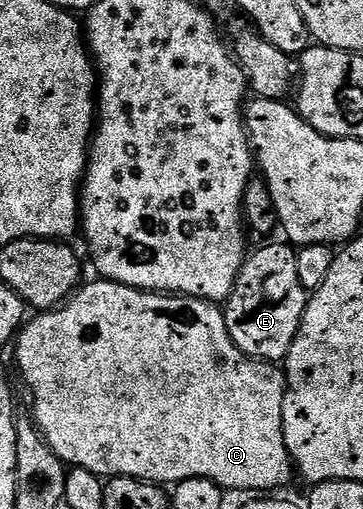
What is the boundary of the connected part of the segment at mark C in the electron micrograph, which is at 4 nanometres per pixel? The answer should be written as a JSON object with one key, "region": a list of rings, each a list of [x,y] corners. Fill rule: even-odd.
{"region":[[[97,280],[98,282],[87,281],[79,285],[78,289],[62,303],[61,306],[39,313],[38,318],[34,318],[23,325],[20,333],[16,338],[16,347],[18,346],[18,370],[22,373],[22,378],[26,381],[26,386],[30,389],[30,394],[34,397],[34,408],[32,415],[34,425],[37,426],[38,432],[42,435],[43,441],[50,446],[50,450],[59,460],[70,468],[87,470],[98,475],[103,480],[111,478],[139,478],[141,482],[153,482],[155,484],[177,484],[188,480],[189,478],[207,478],[212,480],[216,485],[221,486],[223,491],[230,490],[262,490],[258,492],[274,492],[277,486],[286,486],[290,482],[290,477],[295,477],[296,471],[293,462],[290,461],[290,453],[284,444],[284,428],[282,427],[282,409],[284,408],[284,396],[286,395],[286,375],[273,362],[261,362],[258,358],[250,358],[241,350],[232,340],[228,332],[228,324],[223,307],[216,302],[206,302],[202,298],[188,298],[177,294],[155,294],[153,290],[137,290],[131,286],[125,286],[119,282],[107,282]]]}

